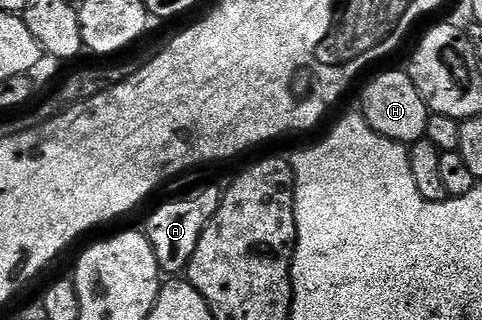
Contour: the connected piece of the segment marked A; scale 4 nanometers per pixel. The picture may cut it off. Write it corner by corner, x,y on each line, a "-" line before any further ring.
218,186
204,187
185,199
172,199
164,203
148,219
146,234
154,249
154,257
158,261
161,272
168,277
180,277
187,272
190,261
194,257
194,249
198,249
198,241
206,229
206,225
218,213
218,205
222,191

